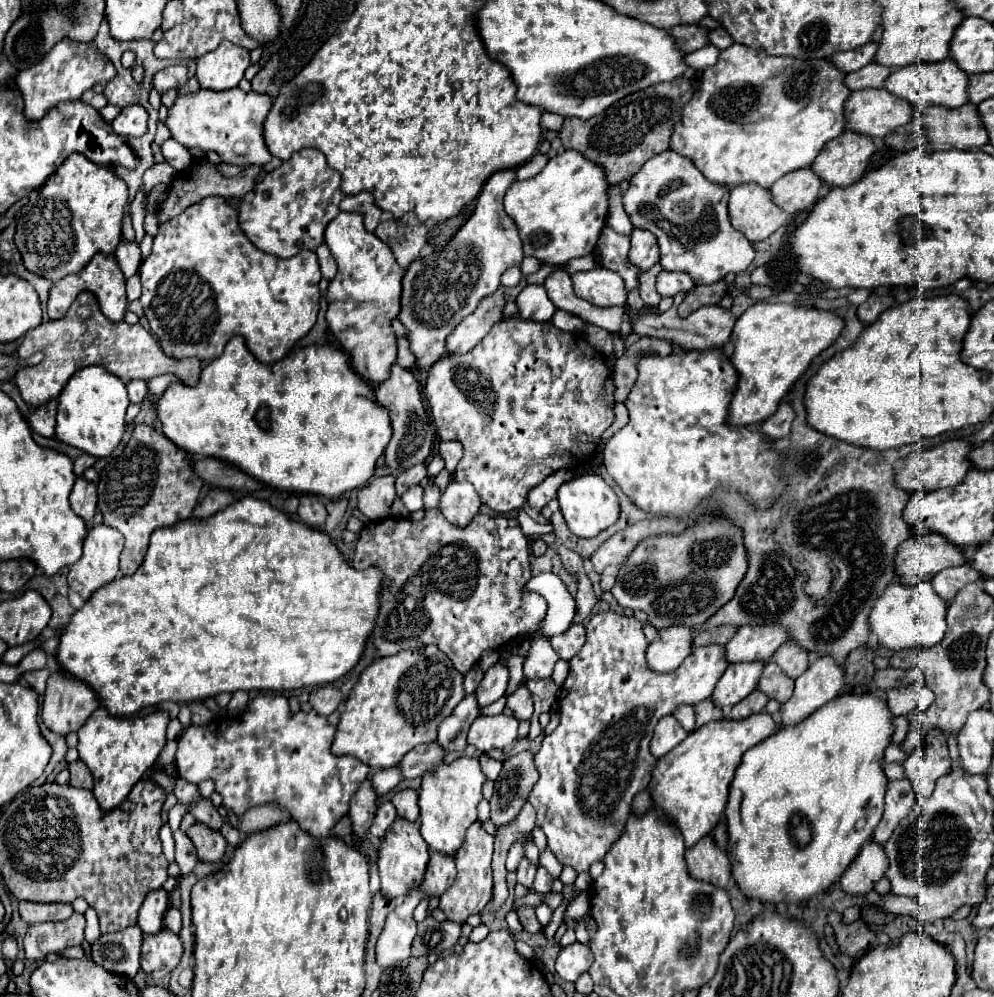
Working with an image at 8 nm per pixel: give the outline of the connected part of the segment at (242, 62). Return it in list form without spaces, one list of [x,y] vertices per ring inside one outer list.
[[[222,42],[216,50],[196,60],[196,80],[206,90],[236,88],[250,66],[250,52],[232,42]]]

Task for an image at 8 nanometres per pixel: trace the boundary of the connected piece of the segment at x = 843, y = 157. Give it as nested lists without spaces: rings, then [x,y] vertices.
[[[846,130],[828,146],[824,146],[822,154],[816,156],[812,170],[832,186],[850,186],[856,182],[868,168],[872,154],[876,152],[876,144],[870,136]]]

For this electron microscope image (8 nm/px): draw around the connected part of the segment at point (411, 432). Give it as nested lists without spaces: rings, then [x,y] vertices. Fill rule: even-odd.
[[[394,364],[390,368],[390,376],[382,384],[376,386],[376,400],[382,402],[382,406],[388,408],[392,428],[394,428],[392,440],[386,446],[386,452],[384,452],[386,464],[390,468],[406,470],[408,466],[414,466],[416,462],[424,462],[430,456],[430,452],[436,444],[436,430],[434,430],[434,424],[428,418],[428,412],[422,404],[420,388],[418,388],[418,382],[416,382],[414,374],[406,368],[402,368],[402,366]]]

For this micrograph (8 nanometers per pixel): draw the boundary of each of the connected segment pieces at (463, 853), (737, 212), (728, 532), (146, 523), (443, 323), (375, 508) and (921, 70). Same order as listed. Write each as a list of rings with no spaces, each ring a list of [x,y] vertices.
[[[476,820],[468,828],[464,844],[460,846],[460,850],[454,856],[456,868],[458,868],[456,882],[440,896],[440,910],[446,914],[446,920],[464,924],[468,916],[480,914],[484,910],[484,906],[490,902],[490,898],[492,898],[492,868],[490,868],[492,844],[494,844],[494,836],[482,828],[480,820]]]
[[[756,182],[734,186],[730,190],[728,210],[732,226],[750,242],[766,240],[788,220],[788,214],[774,204],[770,190]]]
[[[704,512],[702,520],[694,528],[686,530],[682,536],[662,534],[662,536],[652,536],[642,540],[634,548],[634,552],[628,556],[626,564],[620,568],[616,578],[618,582],[612,588],[612,594],[620,606],[646,612],[652,626],[656,626],[658,630],[674,626],[674,624],[684,624],[694,628],[706,622],[720,606],[724,606],[732,598],[740,578],[744,578],[746,566],[748,564],[746,564],[740,530],[736,530],[736,526],[732,524],[712,520],[708,512]]]
[[[138,424],[134,428],[124,452],[106,464],[98,482],[98,508],[104,516],[104,524],[114,526],[126,538],[120,554],[122,574],[134,574],[138,570],[154,530],[192,516],[202,486],[204,482],[194,472],[192,458],[186,450],[178,448],[154,426]]]
[[[502,170],[502,172],[492,174],[488,178],[488,182],[484,184],[480,196],[478,196],[476,210],[470,216],[470,220],[456,232],[456,236],[444,248],[430,254],[428,262],[424,258],[414,260],[410,264],[410,268],[406,270],[404,278],[402,278],[402,296],[400,296],[398,320],[406,328],[406,338],[410,342],[410,352],[416,356],[416,368],[422,370],[422,372],[428,372],[446,354],[448,334],[458,326],[458,322],[464,316],[468,316],[476,310],[478,302],[484,296],[492,294],[500,286],[502,272],[512,268],[512,266],[522,264],[524,250],[522,250],[522,240],[518,236],[518,228],[514,226],[512,218],[508,218],[504,214],[504,206],[502,206],[502,198],[504,198],[506,190],[512,186],[514,180],[516,180],[514,170]]]
[[[382,476],[370,480],[358,492],[358,508],[366,520],[382,520],[388,516],[388,510],[396,498],[394,476]]]
[[[946,58],[942,62],[928,62],[928,64],[910,64],[906,68],[898,68],[896,72],[892,72],[884,84],[884,88],[908,102],[912,102],[914,106],[930,106],[930,104],[938,104],[938,106],[964,106],[968,102],[968,74],[952,60]]]

